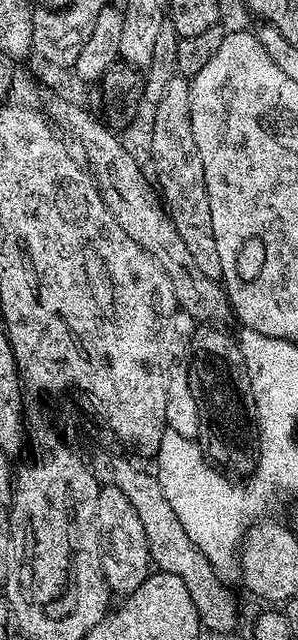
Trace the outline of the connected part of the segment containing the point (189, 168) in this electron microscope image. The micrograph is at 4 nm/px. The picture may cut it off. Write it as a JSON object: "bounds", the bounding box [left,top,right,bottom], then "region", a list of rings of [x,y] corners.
{"bounds":[150,75,221,275],"region":[[[174,75],[154,105],[154,126],[150,129],[150,153],[154,156],[154,169],[158,172],[156,185],[164,198],[165,208],[174,221],[176,231],[180,231],[184,243],[188,243],[188,251],[192,251],[196,267],[200,267],[200,271],[208,275],[221,274],[220,255],[216,255],[216,239],[212,235],[212,207],[208,207],[208,187],[204,187],[204,167],[200,163],[200,151],[196,151],[196,139],[192,139],[190,83],[181,75]]]}

